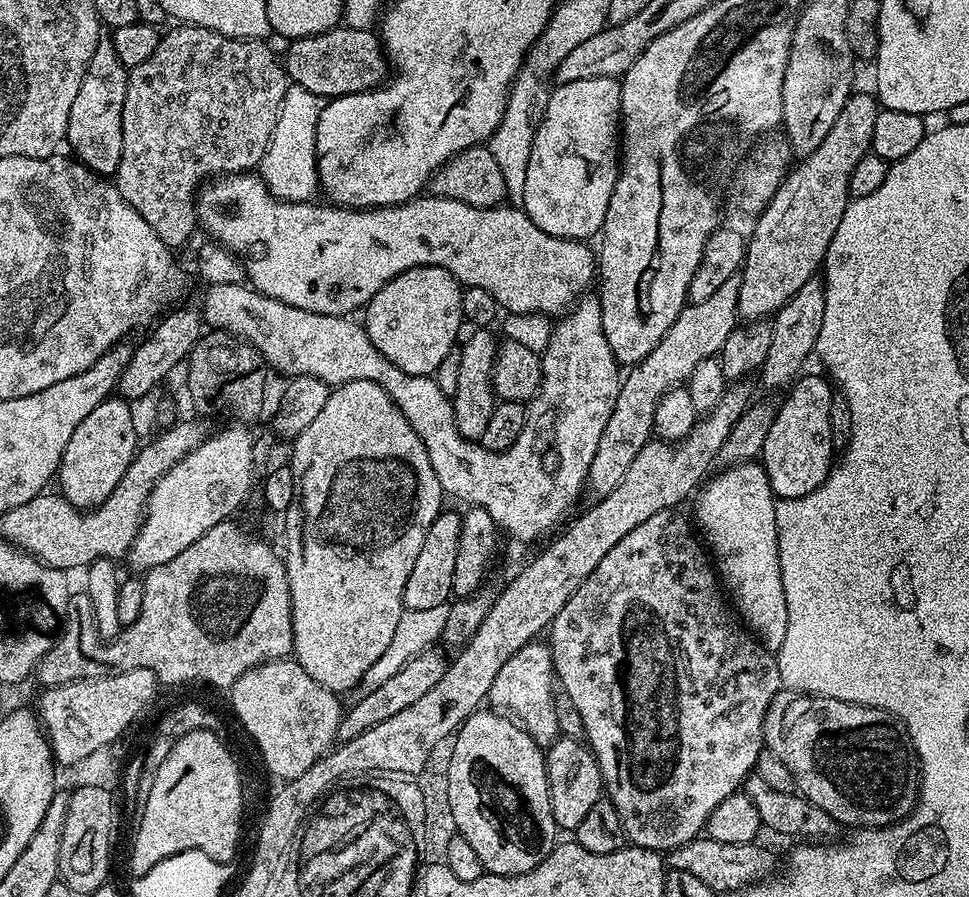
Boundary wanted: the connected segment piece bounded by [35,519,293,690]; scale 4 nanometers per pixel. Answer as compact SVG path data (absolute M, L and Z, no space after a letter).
M231 519L223 520L218 526L214 526L210 530L206 530L206 534L202 538L198 538L198 542L190 542L190 546L186 546L186 550L182 550L182 554L178 554L178 558L170 558L170 562L162 562L162 566L154 566L147 569L146 575L143 577L144 597L142 598L142 614L138 614L138 618L134 623L121 627L117 636L111 637L107 642L102 642L102 637L96 631L96 623L94 622L94 610L92 603L88 597L88 593L83 590L73 591L68 598L68 619L63 632L56 638L56 645L50 649L40 660L35 675L40 676L41 685L44 688L57 688L63 684L69 684L75 680L82 680L94 676L107 676L118 672L129 672L130 670L150 670L156 675L157 681L161 685L164 684L188 684L191 680L201 680L204 684L213 684L216 688L231 689L234 682L238 682L238 678L242 678L242 674L246 674L246 670L250 670L254 666L264 663L265 660L282 660L293 655L292 650L292 603L290 602L290 586L288 585L288 575L284 569L284 562L281 553L275 552L270 545L264 540L259 540L256 536L251 536L244 528L232 524Z

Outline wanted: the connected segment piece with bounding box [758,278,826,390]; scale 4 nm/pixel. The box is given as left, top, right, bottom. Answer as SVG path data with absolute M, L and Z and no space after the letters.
M813 278L771 317L770 350L766 354L766 362L758 369L758 376L764 379L766 387L787 389L805 371L804 363L807 362L808 355L816 352L818 330L822 330L822 314L826 314L824 281Z

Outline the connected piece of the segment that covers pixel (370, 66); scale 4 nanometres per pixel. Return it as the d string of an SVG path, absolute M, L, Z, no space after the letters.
M337 26L317 36L291 41L282 63L293 84L310 90L321 98L349 96L379 88L390 76L390 65L375 31L366 28Z

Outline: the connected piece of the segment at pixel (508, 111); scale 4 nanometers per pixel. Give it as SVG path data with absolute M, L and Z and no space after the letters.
M548 21L546 26L542 30L542 34L539 35L539 38L535 40L535 42L531 46L531 50L528 51L528 55L525 56L525 62L523 66L520 68L519 74L516 76L515 80L512 82L511 86L509 87L509 96L507 98L507 102L504 106L502 122L499 123L498 128L495 130L494 134L491 136L490 140L488 141L488 147L491 150L491 153L494 154L494 158L497 159L498 167L500 167L502 171L502 178L505 179L505 183L507 186L507 197L514 202L521 201L524 197L524 188L526 182L526 169L529 165L530 160L530 151L533 149L533 138L534 134L536 133L536 128L540 124L542 118L544 117L546 106L551 103L552 96L550 96L550 92L548 90L548 80L550 84L550 77L555 73L557 66L552 64L552 24Z

